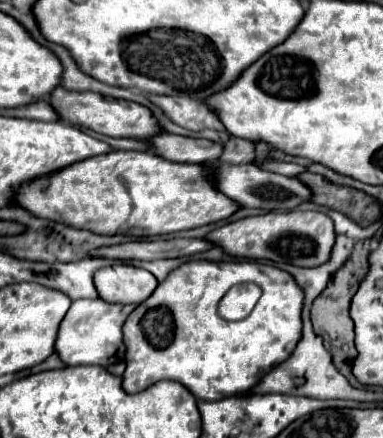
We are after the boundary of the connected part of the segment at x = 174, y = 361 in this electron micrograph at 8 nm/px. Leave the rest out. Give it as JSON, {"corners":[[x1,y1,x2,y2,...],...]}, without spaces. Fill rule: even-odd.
{"corners":[[186,261,182,267,174,269,158,289,142,301,124,323,124,343,126,343,126,371,122,387,126,393,140,393,150,385,172,379,182,383,196,399,220,401,232,395,242,395,254,389,262,377,290,357,294,345,302,339,302,299,304,293,290,273,256,263,256,261],[242,281,254,281,262,287,262,297,258,299,254,311,244,321,224,321,216,313,220,297]]}

